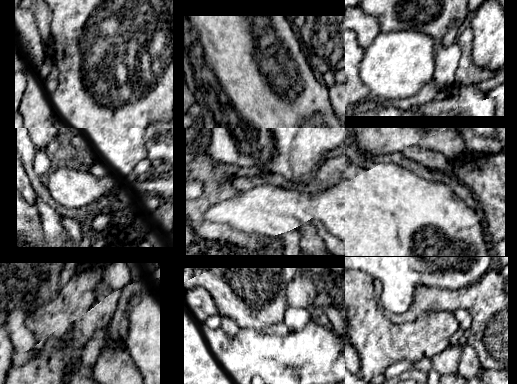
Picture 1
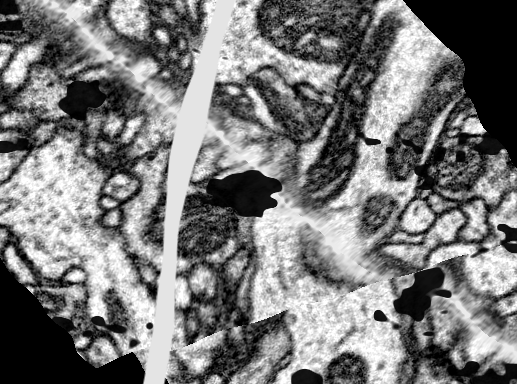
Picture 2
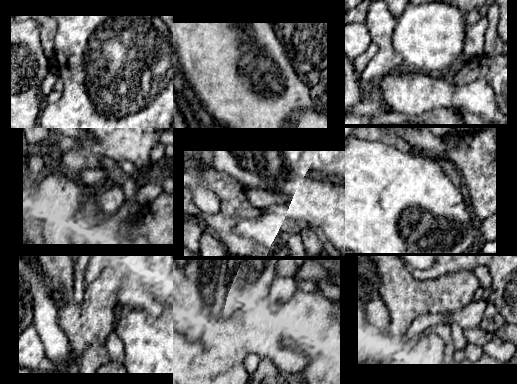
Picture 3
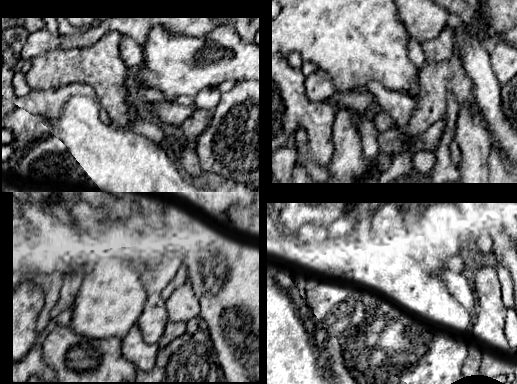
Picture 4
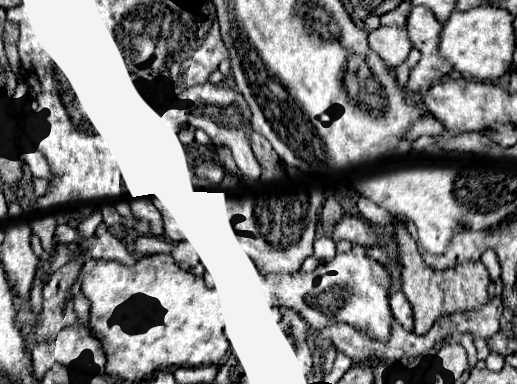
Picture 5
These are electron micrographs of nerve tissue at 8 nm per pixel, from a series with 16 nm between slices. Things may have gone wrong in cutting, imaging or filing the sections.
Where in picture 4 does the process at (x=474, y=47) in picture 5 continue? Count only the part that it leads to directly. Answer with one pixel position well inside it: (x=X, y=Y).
(x=109, y=301)

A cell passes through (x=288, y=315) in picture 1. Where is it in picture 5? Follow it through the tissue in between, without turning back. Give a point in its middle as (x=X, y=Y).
(x=324, y=250)

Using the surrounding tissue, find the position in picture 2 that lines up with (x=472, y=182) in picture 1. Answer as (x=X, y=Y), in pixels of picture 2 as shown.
(x=420, y=373)

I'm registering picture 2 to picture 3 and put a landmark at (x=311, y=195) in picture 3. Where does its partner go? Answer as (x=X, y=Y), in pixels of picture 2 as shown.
(x=282, y=242)

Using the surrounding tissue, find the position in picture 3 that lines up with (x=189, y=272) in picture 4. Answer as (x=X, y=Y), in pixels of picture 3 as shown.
(x=352, y=67)

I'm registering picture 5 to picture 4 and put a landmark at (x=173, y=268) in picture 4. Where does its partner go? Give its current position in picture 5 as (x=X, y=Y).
(x=414, y=80)

